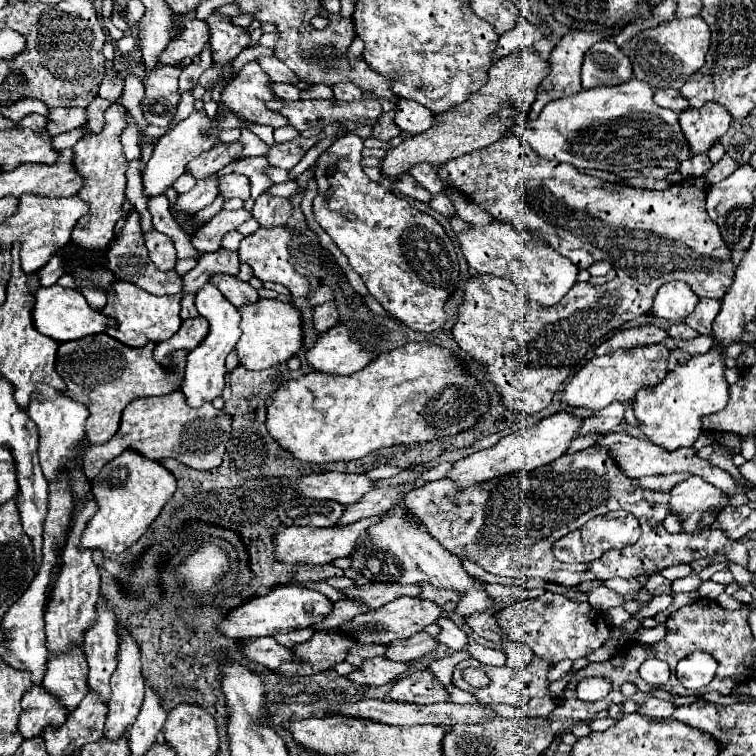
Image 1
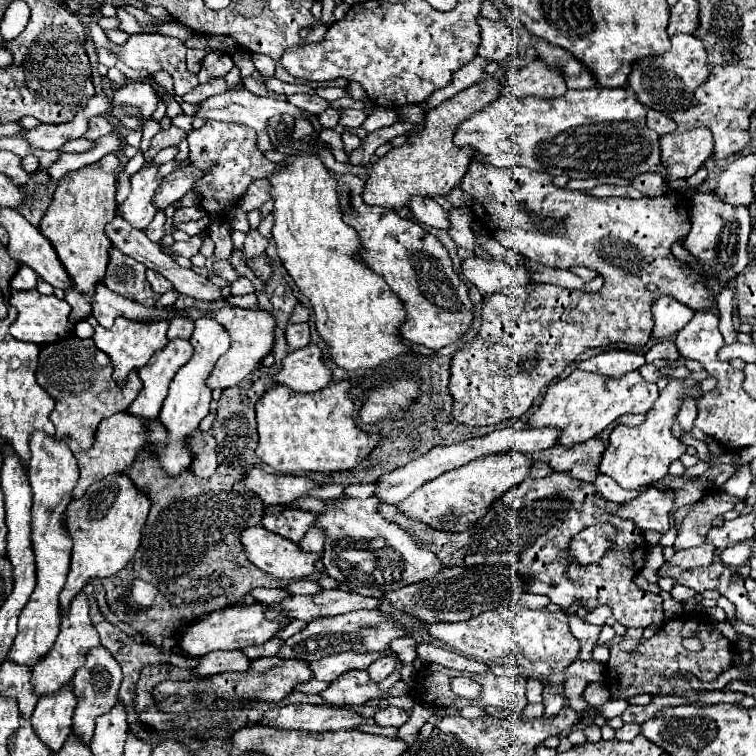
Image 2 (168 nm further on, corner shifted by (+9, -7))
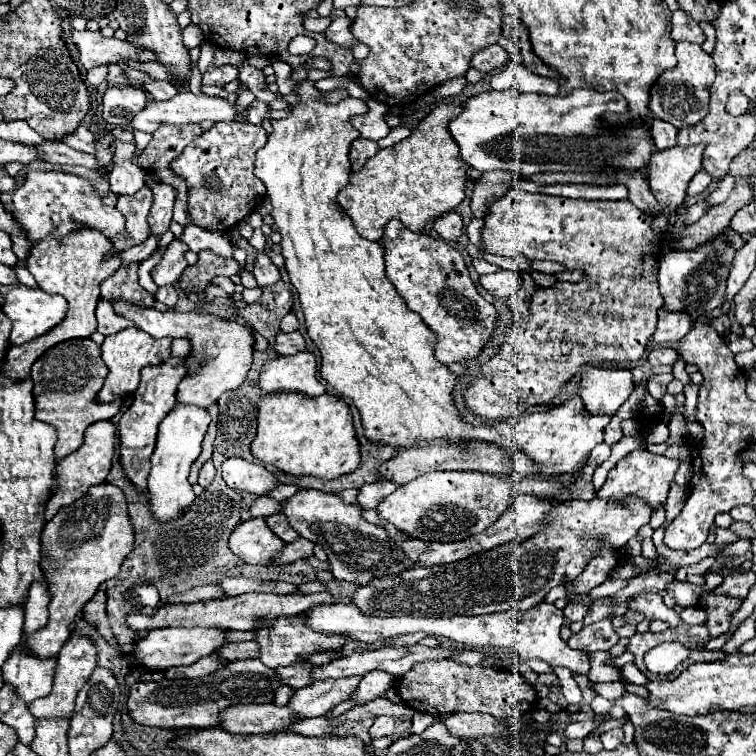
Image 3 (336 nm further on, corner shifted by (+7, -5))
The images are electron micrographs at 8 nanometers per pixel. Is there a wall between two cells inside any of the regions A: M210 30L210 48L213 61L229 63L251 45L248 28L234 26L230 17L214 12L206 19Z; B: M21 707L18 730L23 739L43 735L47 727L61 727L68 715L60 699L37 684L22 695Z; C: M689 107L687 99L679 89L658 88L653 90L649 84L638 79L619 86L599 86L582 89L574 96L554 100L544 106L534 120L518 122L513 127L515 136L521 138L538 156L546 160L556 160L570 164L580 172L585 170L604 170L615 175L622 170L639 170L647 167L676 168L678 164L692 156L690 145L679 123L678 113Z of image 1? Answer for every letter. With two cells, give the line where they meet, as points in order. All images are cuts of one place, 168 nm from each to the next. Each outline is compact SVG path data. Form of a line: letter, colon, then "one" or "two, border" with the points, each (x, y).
A: one
B: one
C: two, border (654, 90), (653, 101), (677, 113)

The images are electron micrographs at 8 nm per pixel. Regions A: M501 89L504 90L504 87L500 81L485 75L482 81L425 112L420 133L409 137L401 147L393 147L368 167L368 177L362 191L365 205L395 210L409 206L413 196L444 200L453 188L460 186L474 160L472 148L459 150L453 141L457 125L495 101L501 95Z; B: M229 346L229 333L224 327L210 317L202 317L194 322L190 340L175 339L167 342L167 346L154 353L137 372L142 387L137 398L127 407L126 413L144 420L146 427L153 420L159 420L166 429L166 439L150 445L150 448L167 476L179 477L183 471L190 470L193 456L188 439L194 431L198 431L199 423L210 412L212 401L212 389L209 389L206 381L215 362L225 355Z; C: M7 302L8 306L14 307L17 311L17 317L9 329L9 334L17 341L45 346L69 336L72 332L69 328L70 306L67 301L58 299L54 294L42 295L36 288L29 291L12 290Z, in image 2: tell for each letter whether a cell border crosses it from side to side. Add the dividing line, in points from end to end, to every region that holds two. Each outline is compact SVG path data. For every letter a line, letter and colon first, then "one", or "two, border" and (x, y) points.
A: one
B: two, border (190, 340), (193, 352), (170, 380), (167, 394), (156, 416), (157, 419)
C: one

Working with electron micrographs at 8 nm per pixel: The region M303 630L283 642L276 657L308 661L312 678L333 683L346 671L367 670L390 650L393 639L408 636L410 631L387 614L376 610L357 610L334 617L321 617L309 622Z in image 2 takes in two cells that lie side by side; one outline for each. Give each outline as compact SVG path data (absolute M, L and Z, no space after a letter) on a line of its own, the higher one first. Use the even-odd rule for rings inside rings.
M357 610L334 617L321 617L309 622L303 630L283 642L276 657L317 662L319 659L345 651L367 653L390 650L393 639L408 636L410 631L398 624L387 614L376 610Z
M345 651L334 655L328 655L317 662L309 663L312 678L325 683L333 683L340 675L346 671L367 670L370 665L378 659L384 658L387 651L355 653L353 651Z

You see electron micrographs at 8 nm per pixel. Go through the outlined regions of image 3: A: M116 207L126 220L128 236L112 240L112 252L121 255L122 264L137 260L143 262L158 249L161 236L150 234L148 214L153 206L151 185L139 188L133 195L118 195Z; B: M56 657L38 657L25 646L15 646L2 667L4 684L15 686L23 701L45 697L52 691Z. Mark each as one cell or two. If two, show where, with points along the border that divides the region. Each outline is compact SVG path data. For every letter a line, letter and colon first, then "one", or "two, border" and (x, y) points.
A: two, border (150, 234), (137, 244), (119, 253)
B: one

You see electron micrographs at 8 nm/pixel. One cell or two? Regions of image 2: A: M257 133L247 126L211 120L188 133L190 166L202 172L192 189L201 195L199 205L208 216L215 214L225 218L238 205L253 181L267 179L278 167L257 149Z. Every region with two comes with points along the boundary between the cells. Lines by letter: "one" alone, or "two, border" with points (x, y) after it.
A: one

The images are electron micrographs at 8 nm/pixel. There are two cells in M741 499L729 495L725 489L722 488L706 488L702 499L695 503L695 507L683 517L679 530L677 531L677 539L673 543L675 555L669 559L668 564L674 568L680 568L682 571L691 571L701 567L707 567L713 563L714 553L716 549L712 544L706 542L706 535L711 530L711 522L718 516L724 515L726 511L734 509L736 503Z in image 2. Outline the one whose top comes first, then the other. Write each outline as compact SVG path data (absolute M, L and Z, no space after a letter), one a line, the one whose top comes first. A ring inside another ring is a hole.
M706 488L702 499L695 503L695 507L683 517L677 539L673 543L676 551L692 549L706 542L706 535L711 530L711 522L726 511L734 509L741 499L729 495L722 488Z
M705 542L692 549L676 551L675 555L669 559L668 564L674 568L680 568L682 571L707 567L713 563L715 552L716 549L713 548L712 544Z

